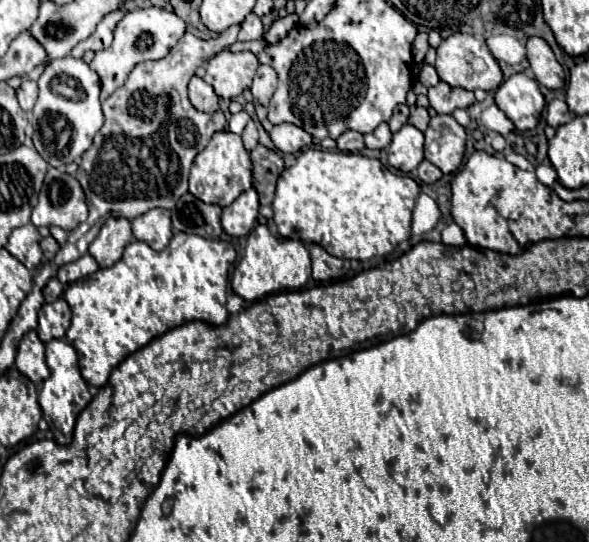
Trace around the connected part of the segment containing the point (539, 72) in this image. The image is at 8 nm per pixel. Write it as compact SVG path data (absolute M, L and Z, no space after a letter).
M529 37L527 41L527 59L531 63L531 71L535 73L535 79L545 85L547 89L563 89L565 71L555 59L555 53L541 37Z

